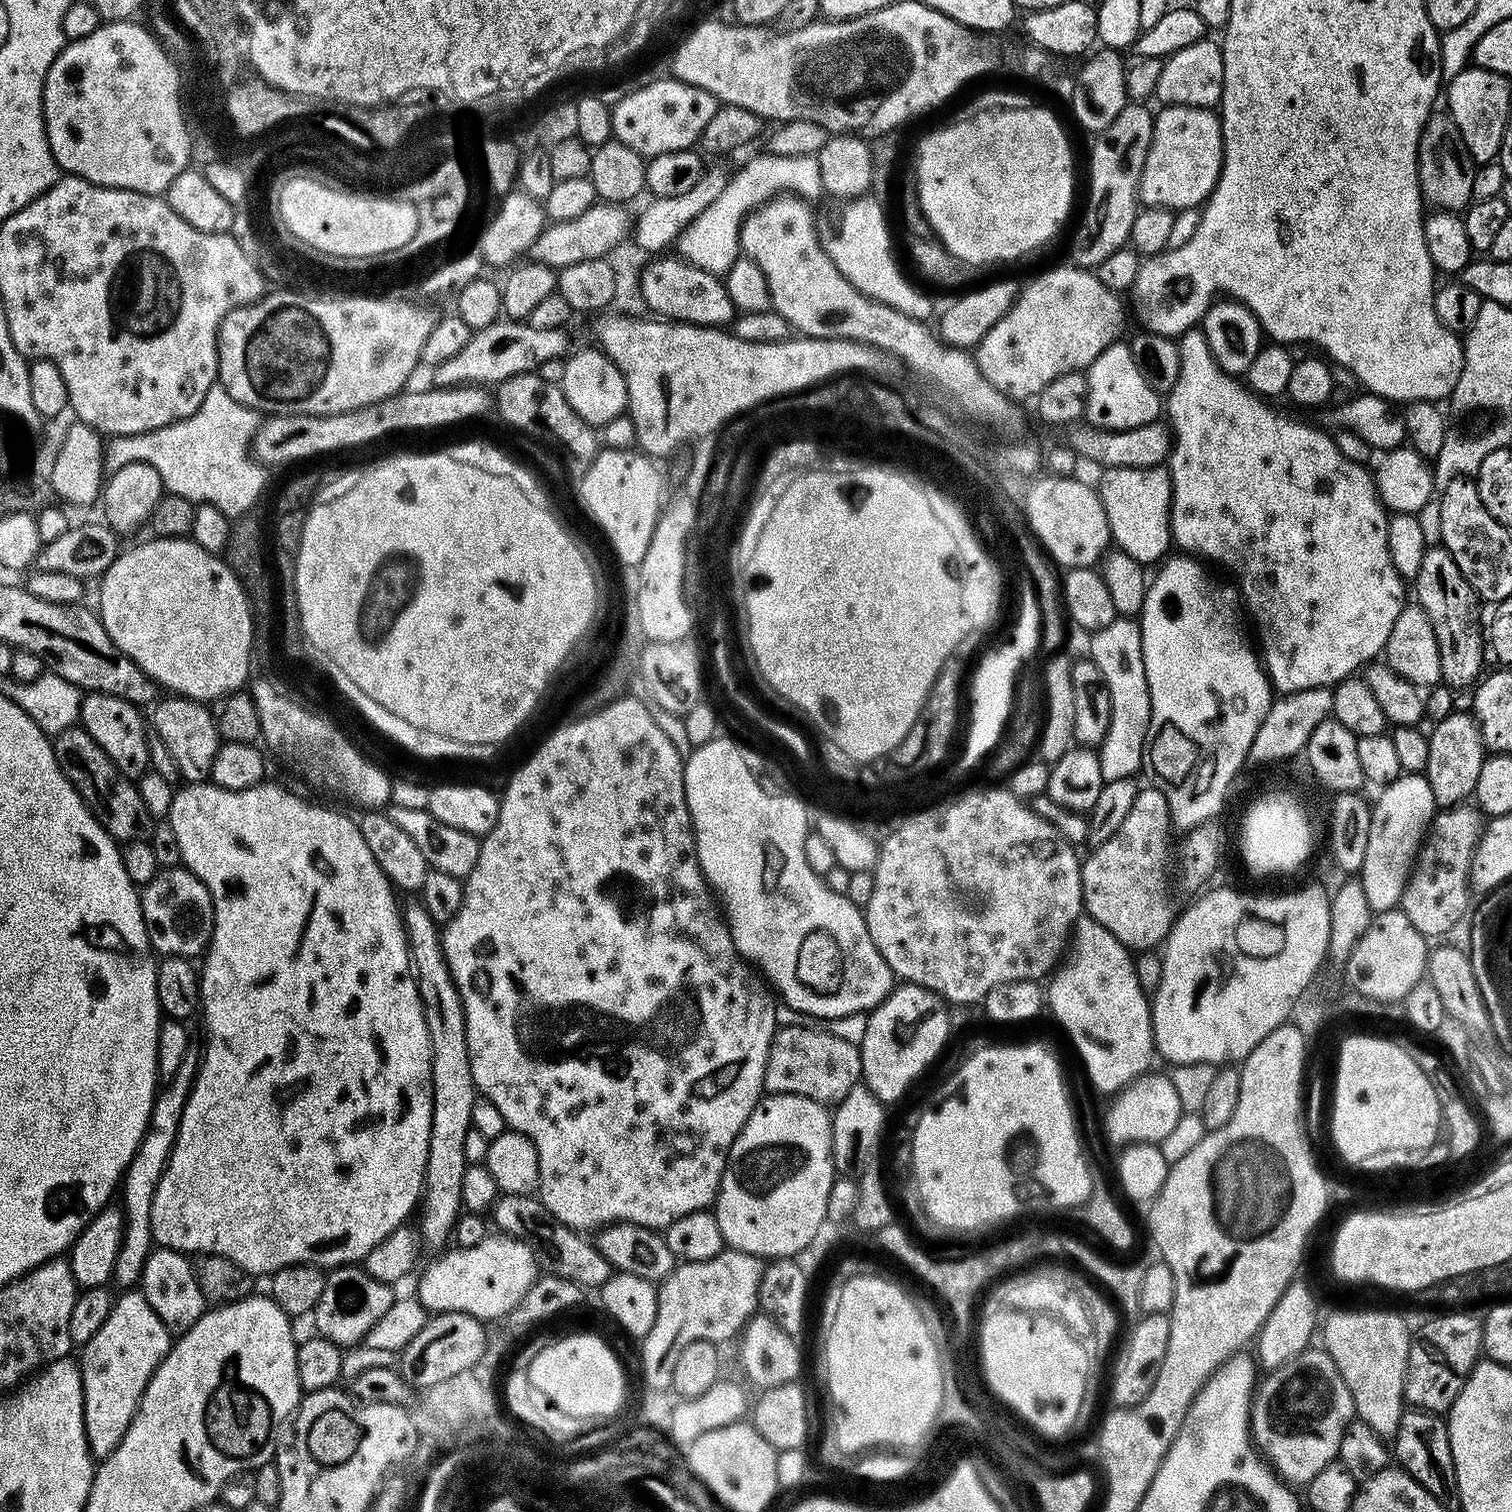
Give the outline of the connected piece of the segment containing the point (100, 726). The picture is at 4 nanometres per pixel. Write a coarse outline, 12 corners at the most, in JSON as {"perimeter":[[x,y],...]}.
{"perimeter":[[102,692],[80,707],[84,728],[134,782],[150,770],[145,713]]}

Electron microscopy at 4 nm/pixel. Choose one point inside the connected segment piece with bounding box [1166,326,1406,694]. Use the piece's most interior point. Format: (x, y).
(1301, 526)

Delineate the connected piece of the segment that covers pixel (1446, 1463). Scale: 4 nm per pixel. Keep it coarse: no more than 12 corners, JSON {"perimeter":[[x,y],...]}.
{"perimeter":[[1404,1411],[1395,1463],[1434,1498],[1457,1503],[1448,1422]]}

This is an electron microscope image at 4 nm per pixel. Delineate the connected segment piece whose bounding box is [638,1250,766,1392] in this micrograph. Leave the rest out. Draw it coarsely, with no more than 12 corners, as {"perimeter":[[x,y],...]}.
{"perimeter":[[725,1250],[659,1281],[640,1346],[668,1392],[690,1342],[720,1346],[757,1315],[766,1264]]}

